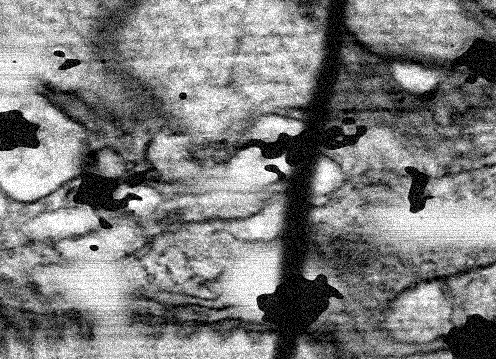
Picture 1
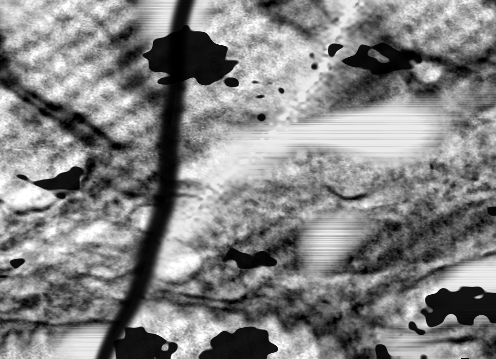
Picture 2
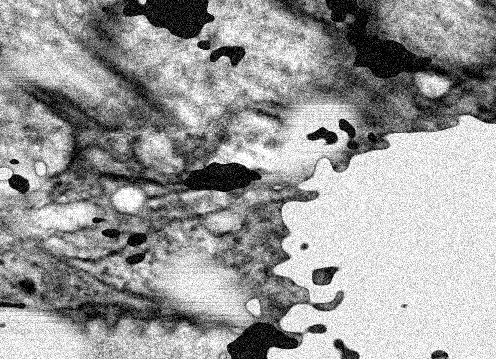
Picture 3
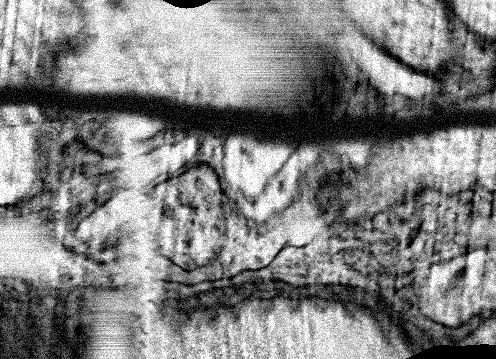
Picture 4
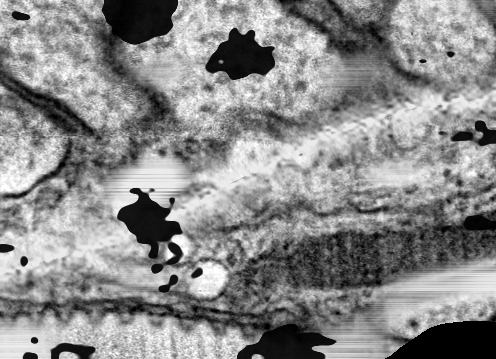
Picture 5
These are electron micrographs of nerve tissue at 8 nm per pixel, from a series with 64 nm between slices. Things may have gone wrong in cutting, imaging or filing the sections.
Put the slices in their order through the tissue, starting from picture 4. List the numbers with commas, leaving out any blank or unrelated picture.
4, 1, 3, 2, 5

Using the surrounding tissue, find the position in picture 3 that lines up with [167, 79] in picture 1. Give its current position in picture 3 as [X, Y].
[147, 75]

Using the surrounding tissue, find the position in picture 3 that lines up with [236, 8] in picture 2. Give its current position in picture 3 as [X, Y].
[262, 1]

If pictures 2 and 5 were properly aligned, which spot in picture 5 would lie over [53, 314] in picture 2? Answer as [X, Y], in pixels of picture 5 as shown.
[59, 294]

